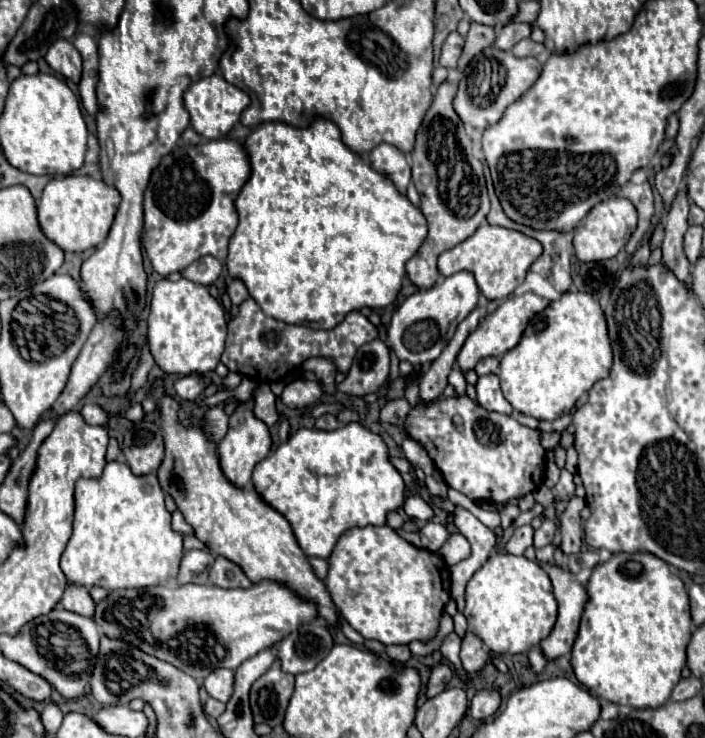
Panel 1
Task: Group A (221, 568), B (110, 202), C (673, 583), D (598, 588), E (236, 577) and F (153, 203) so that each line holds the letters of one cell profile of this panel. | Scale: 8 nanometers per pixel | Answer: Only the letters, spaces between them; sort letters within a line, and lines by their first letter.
A E
B
C D
F

